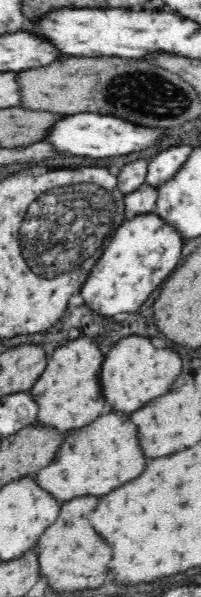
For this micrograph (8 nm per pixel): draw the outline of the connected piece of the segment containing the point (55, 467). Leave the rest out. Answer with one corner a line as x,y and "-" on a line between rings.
110,412
88,424
86,428
66,434
58,447
58,456
34,474
40,488
48,490
56,500
68,502
76,496
104,496
128,480
140,476
146,468
146,458
136,438
138,430
124,412

